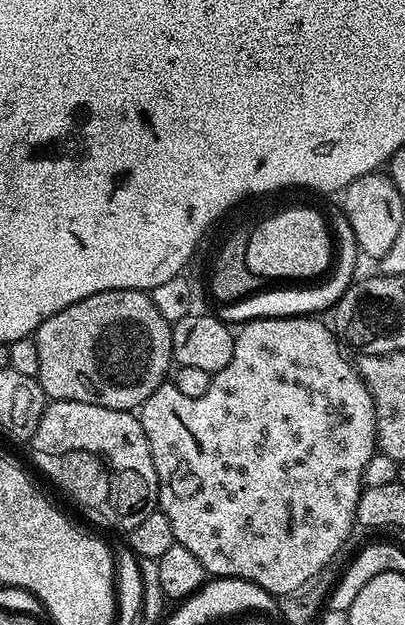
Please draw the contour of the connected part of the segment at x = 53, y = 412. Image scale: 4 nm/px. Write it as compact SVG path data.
M58 399L45 406L30 443L40 443L44 451L68 451L68 447L92 447L92 451L104 451L104 455L108 455L108 463L112 463L112 471L116 471L116 495L112 495L112 499L116 499L120 519L124 519L124 523L138 525L138 521L157 510L160 502L158 477L146 433L133 412Z

